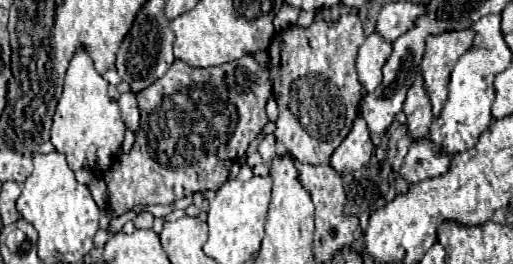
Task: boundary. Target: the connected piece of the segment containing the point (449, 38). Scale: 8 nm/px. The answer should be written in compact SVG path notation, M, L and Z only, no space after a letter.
M471 28L427 36L425 54L421 62L421 76L425 80L425 90L431 98L435 116L439 116L445 106L449 74L457 64L459 56L463 56L471 48L473 38L475 32Z

